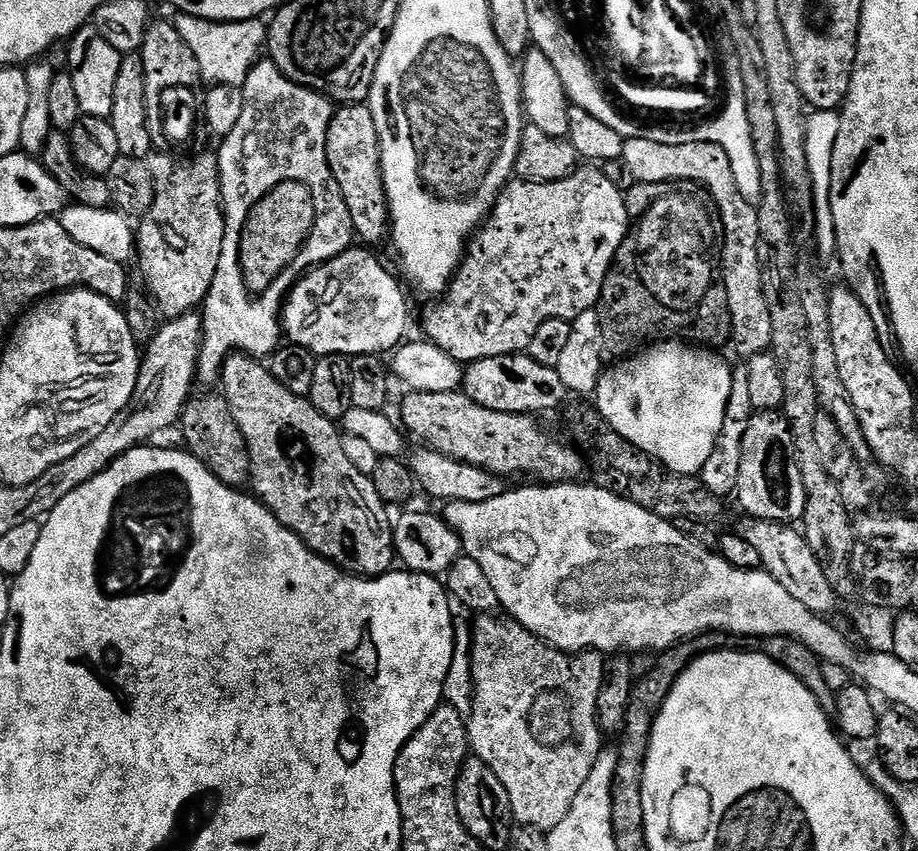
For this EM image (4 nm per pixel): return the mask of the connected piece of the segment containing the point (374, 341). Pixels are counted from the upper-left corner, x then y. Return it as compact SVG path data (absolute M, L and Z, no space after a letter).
M352 246L348 251L334 255L333 260L325 262L321 268L316 268L300 278L291 292L288 293L286 303L283 305L282 311L282 332L285 337L293 345L305 348L306 351L312 352L314 357L322 356L347 356L353 358L355 356L383 354L382 352L391 353L405 339L404 331L408 328L408 304L404 301L404 292L400 289L400 284L371 256L369 249L364 246Z

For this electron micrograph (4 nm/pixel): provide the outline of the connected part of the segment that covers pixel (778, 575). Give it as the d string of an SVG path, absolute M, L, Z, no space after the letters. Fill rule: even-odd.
M744 518L740 528L739 531L752 543L754 550L758 550L763 571L771 574L802 606L816 615L830 616L836 608L838 597L823 572L821 559L816 556L805 537L797 529L795 532L795 527L783 528L775 522Z

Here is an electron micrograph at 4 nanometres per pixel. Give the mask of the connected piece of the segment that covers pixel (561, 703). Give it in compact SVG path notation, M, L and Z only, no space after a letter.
M480 614L475 617L476 625L473 626L472 632L472 696L470 705L472 705L472 717L467 717L468 725L468 743L471 751L475 753L479 760L486 762L490 770L506 786L506 794L510 798L512 807L512 819L517 825L524 825L530 828L536 828L543 834L554 830L556 826L566 816L574 801L579 798L579 790L586 778L590 775L590 770L594 767L595 759L598 758L602 747L602 733L600 731L600 719L596 716L596 707L598 706L598 694L604 689L604 662L605 657L598 652L578 652L569 654L552 647L551 644L544 643L533 634L527 632L522 625L517 624L511 618L499 620L496 614Z

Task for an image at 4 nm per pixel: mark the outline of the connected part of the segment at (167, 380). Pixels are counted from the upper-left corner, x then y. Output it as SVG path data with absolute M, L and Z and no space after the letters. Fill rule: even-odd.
M196 310L185 312L180 317L165 319L156 328L152 340L143 349L136 392L132 396L132 401L128 404L127 409L120 412L118 418L114 418L114 422L110 422L110 426L106 426L106 430L102 430L102 434L98 434L98 438L94 438L94 442L90 442L90 446L82 446L82 450L78 450L78 454L66 458L66 462L58 462L54 466L50 466L50 470L46 470L46 474L42 476L42 479L44 479L42 496L44 496L45 514L52 512L54 506L58 506L58 502L62 502L62 498L66 498L66 494L70 494L70 490L74 490L78 486L82 486L82 482L90 482L90 478L102 474L102 470L106 470L106 466L113 464L122 454L155 441L152 439L159 432L166 431L172 423L175 425L181 419L184 408L194 392L192 380L194 384L194 379L197 377L196 363L200 357L200 343L203 337L204 322L201 313ZM52 478L54 478L54 490L50 490L50 486L48 486L48 492L46 492L46 482L50 484Z

